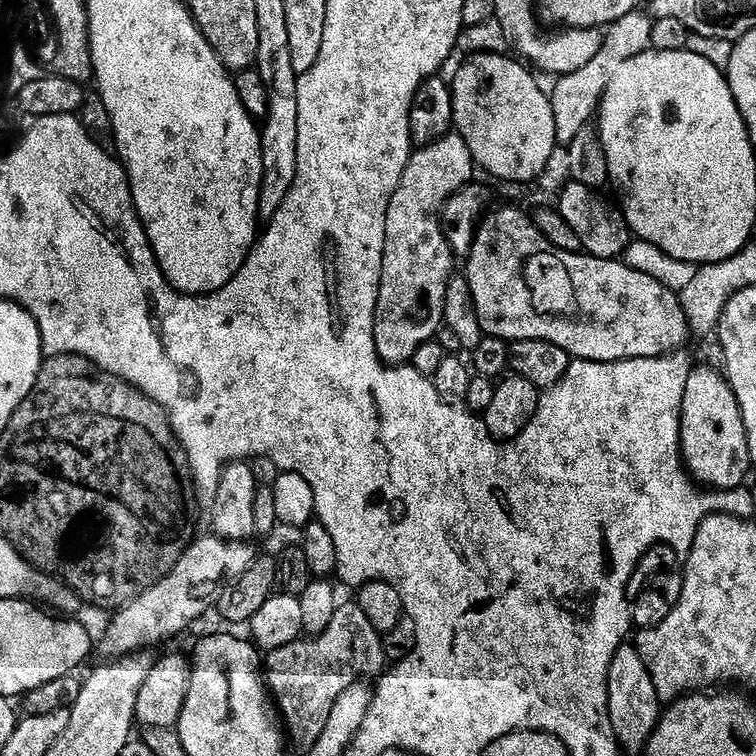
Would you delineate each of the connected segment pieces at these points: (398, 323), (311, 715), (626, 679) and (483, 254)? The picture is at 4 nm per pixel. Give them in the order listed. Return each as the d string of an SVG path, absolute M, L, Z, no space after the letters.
M453 130L435 143L413 151L398 182L398 190L394 190L394 198L390 198L386 210L386 250L382 258L378 306L376 319L372 321L376 353L389 366L404 366L411 362L414 354L418 354L418 346L437 339L437 333L444 324L446 286L454 275L454 257L442 230L440 215L453 194L462 192L467 184L473 183L475 172L478 172L476 159L470 154L464 139Z
M355 602L341 603L334 618L330 618L330 626L317 636L295 640L290 646L267 653L266 684L282 717L287 739L291 743L293 740L301 750L312 748L322 730L326 730L334 702L338 702L350 686L367 681L367 676L379 677L385 668L381 633L370 626L366 614L362 614Z
M625 642L614 654L608 671L608 717L612 723L612 729L616 731L616 740L620 743L625 753L643 753L644 747L650 742L654 734L656 724L662 715L662 702L654 690L654 678L650 678L650 670L646 670L646 662L638 654L635 643Z
M516 208L491 212L481 219L472 243L472 253L466 257L466 279L485 336L496 336L509 342L554 342L554 346L562 346L569 357L594 362L658 358L670 356L685 347L690 333L689 313L681 297L662 286L662 282L654 282L654 278L647 274L638 274L638 270L619 259L600 260L580 252L558 250L536 229L535 219Z

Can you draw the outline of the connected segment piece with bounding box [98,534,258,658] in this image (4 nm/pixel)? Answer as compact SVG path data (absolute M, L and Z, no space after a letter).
M207 534L193 539L188 549L178 558L178 566L162 578L150 590L143 592L115 613L104 632L104 641L99 641L98 648L105 652L105 657L119 658L137 652L152 650L155 644L184 632L195 620L200 620L210 612L209 602L215 601L224 593L228 585L233 584L258 559L258 552L247 540L223 540L221 536Z

